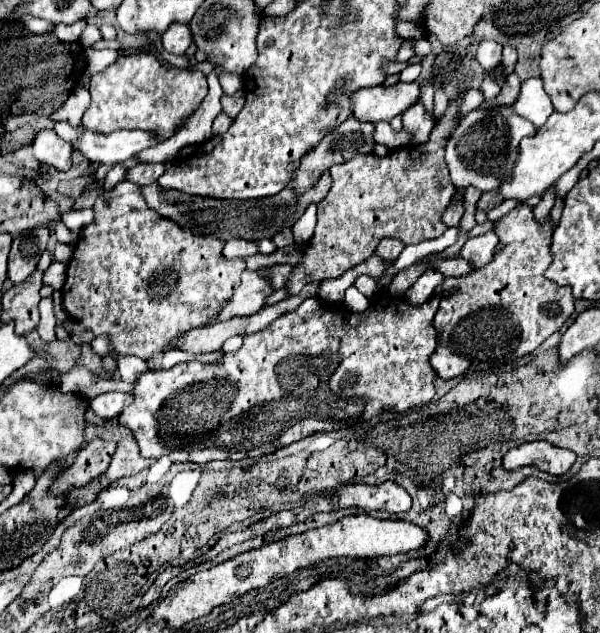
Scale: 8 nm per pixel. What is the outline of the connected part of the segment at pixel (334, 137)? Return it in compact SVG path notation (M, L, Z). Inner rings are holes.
M349 118L345 120L337 130L329 132L303 160L301 160L301 166L295 174L295 178L291 180L291 188L297 190L297 194L303 194L305 190L309 190L325 170L329 170L333 164L343 164L347 160L351 160L355 156L355 152L359 154L373 154L373 148L375 148L375 140L373 140L373 132L375 132L375 124L371 122L361 122L357 118Z

